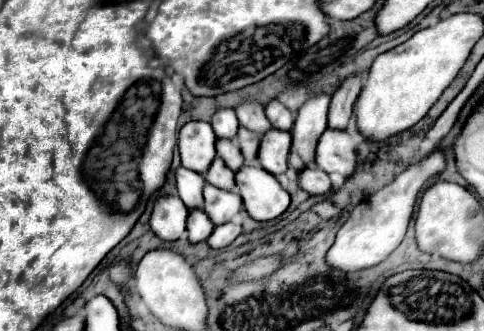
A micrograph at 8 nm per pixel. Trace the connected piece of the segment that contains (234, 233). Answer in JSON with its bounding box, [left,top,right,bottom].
[207,222,241,250]

